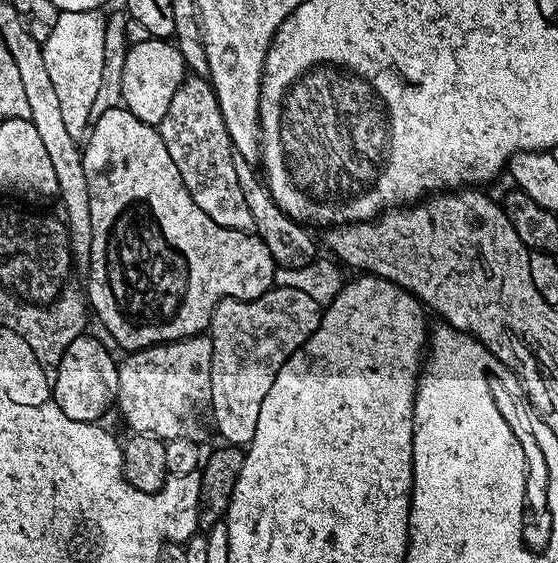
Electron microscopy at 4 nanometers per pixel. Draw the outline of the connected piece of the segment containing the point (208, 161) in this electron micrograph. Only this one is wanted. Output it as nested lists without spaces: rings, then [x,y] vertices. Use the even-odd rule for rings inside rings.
[[[187,75],[180,90],[172,94],[172,102],[168,102],[168,110],[157,129],[196,206],[200,206],[212,222],[228,230],[253,233],[252,210],[248,210],[248,202],[244,202],[244,193],[236,178],[236,153],[228,138],[228,126],[224,126],[224,114],[220,114],[218,95],[209,79]]]

